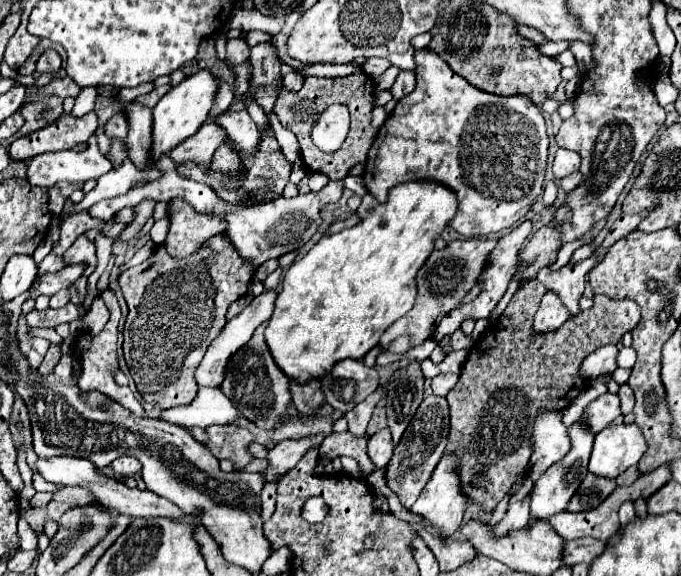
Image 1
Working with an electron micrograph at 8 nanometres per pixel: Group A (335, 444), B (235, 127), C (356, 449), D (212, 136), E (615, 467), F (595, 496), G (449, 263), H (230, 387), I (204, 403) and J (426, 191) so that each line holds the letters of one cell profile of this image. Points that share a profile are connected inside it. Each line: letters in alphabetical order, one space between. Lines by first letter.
A C
B
D
E
F
G
H
I
J

